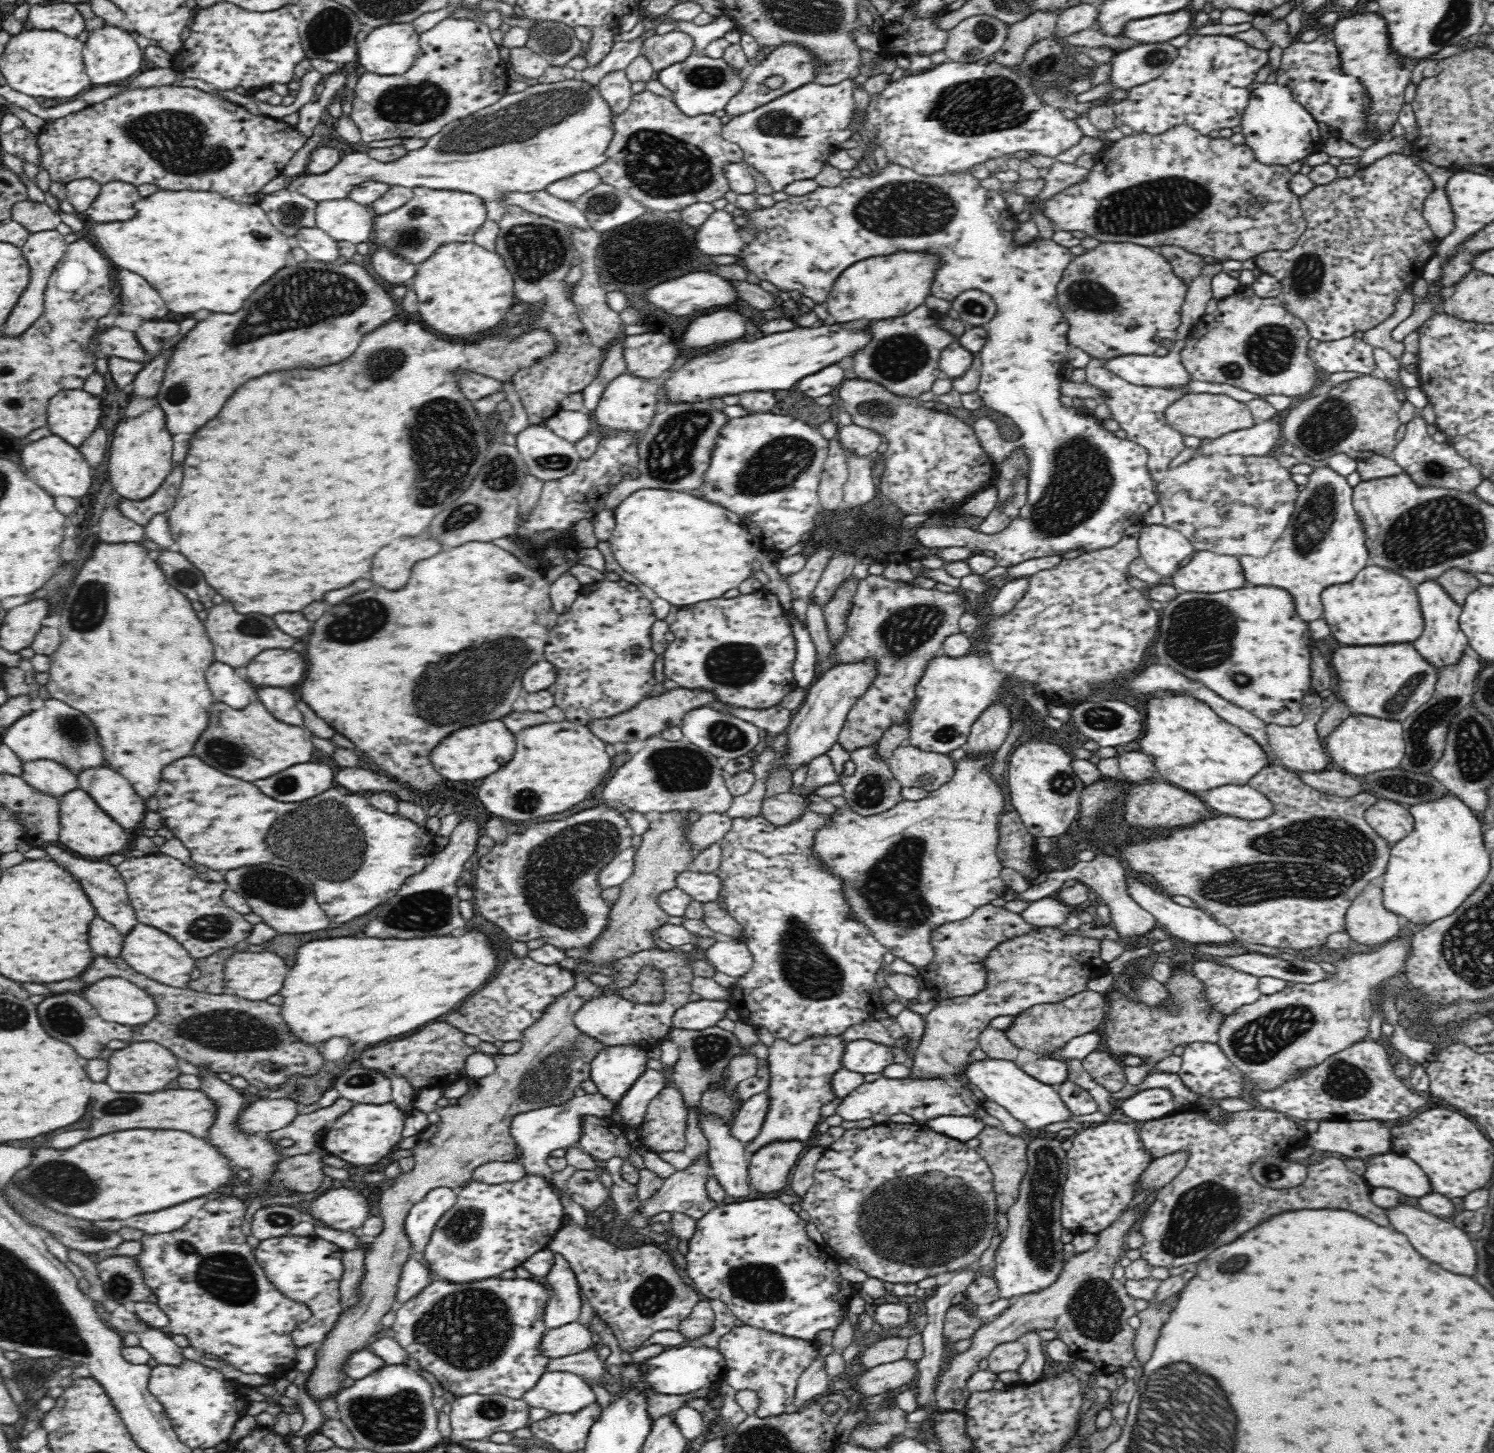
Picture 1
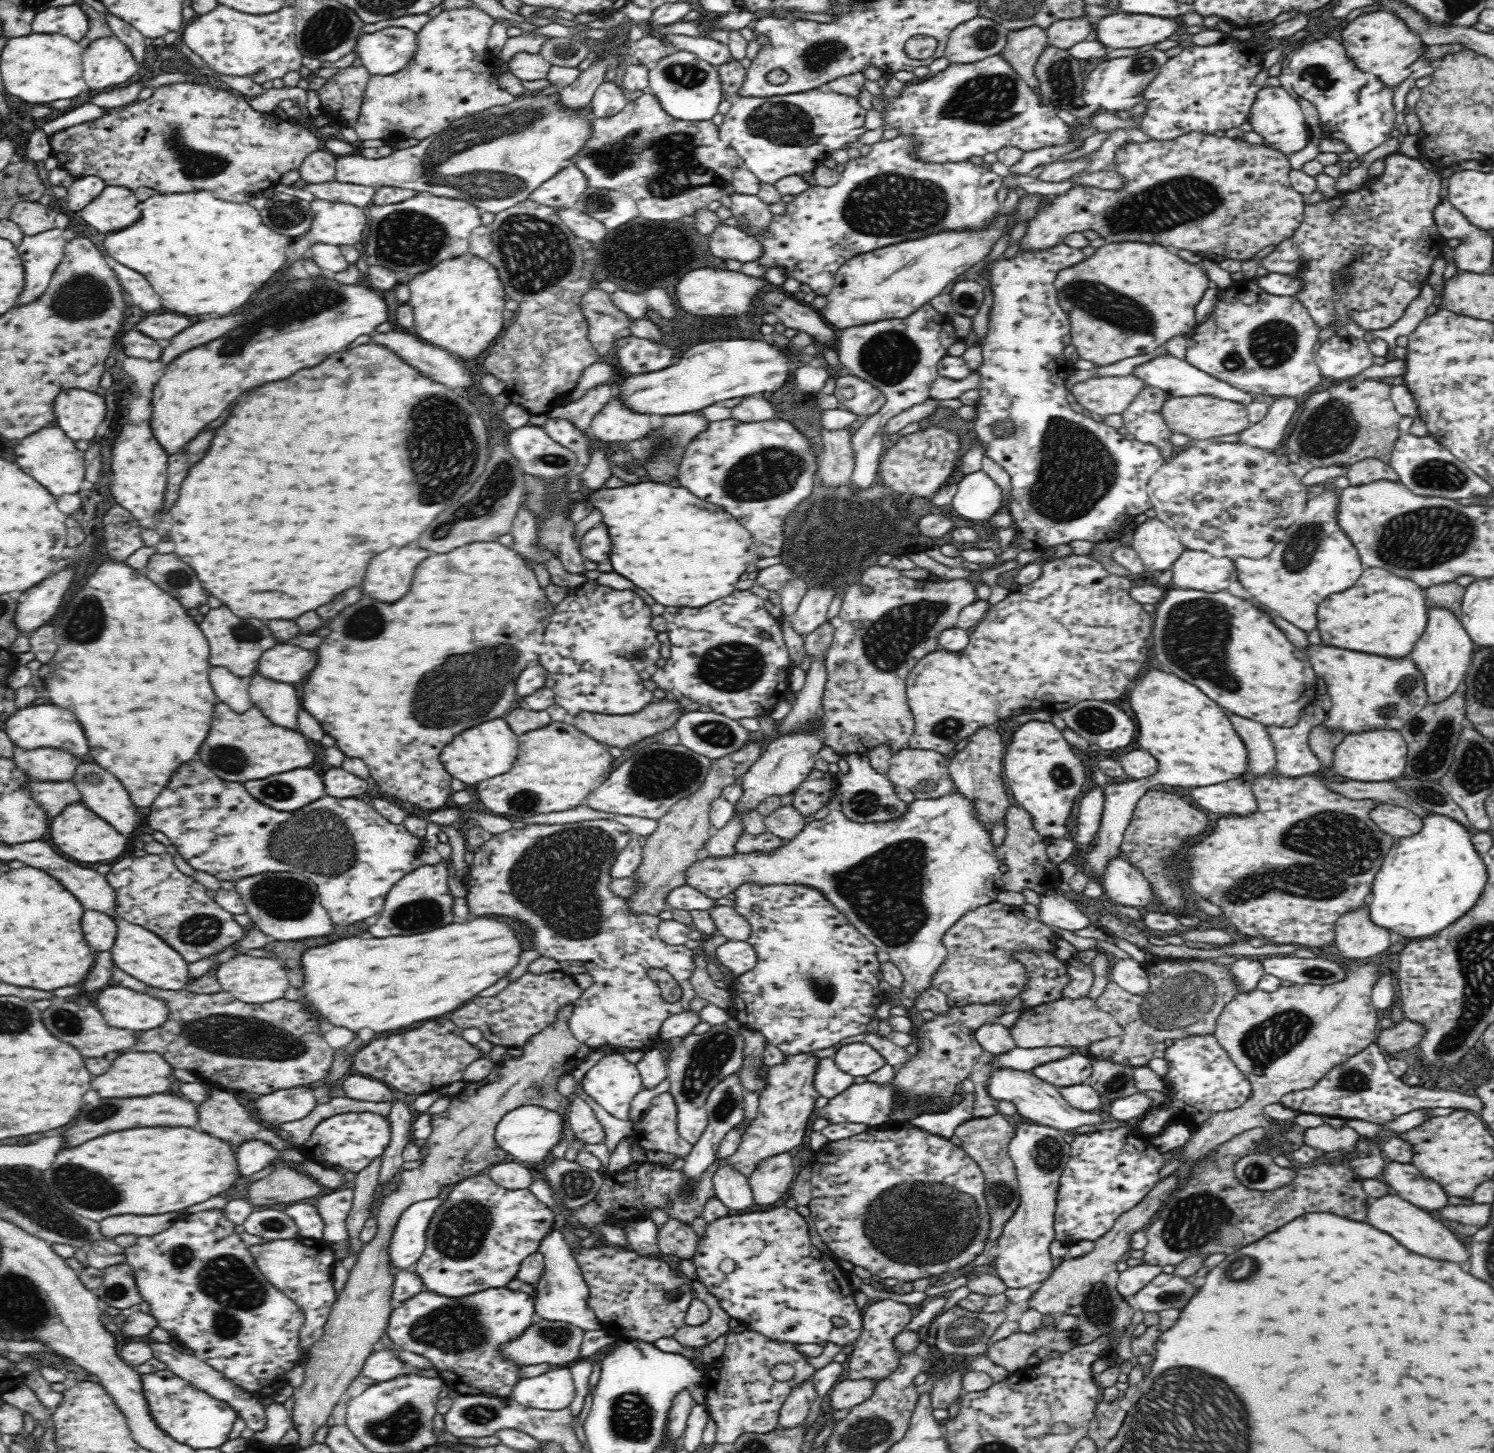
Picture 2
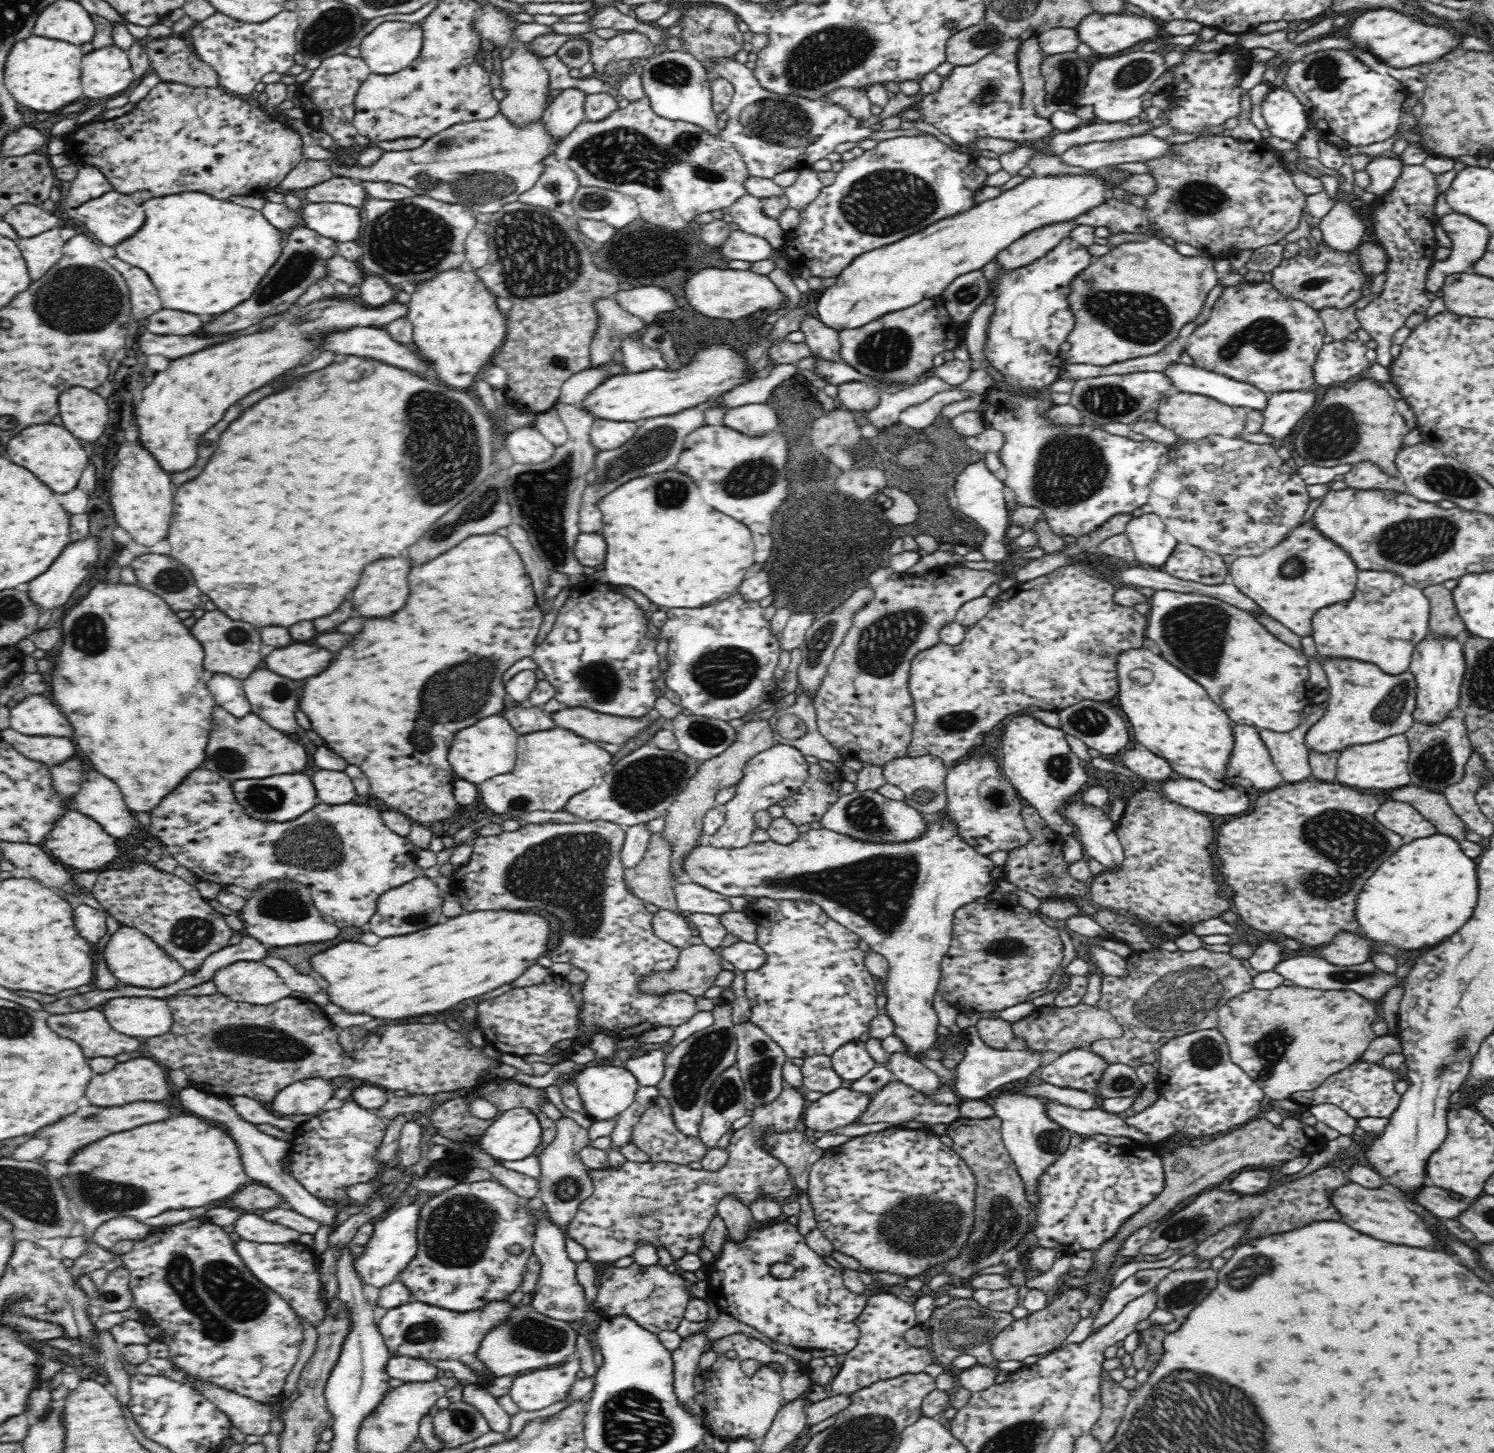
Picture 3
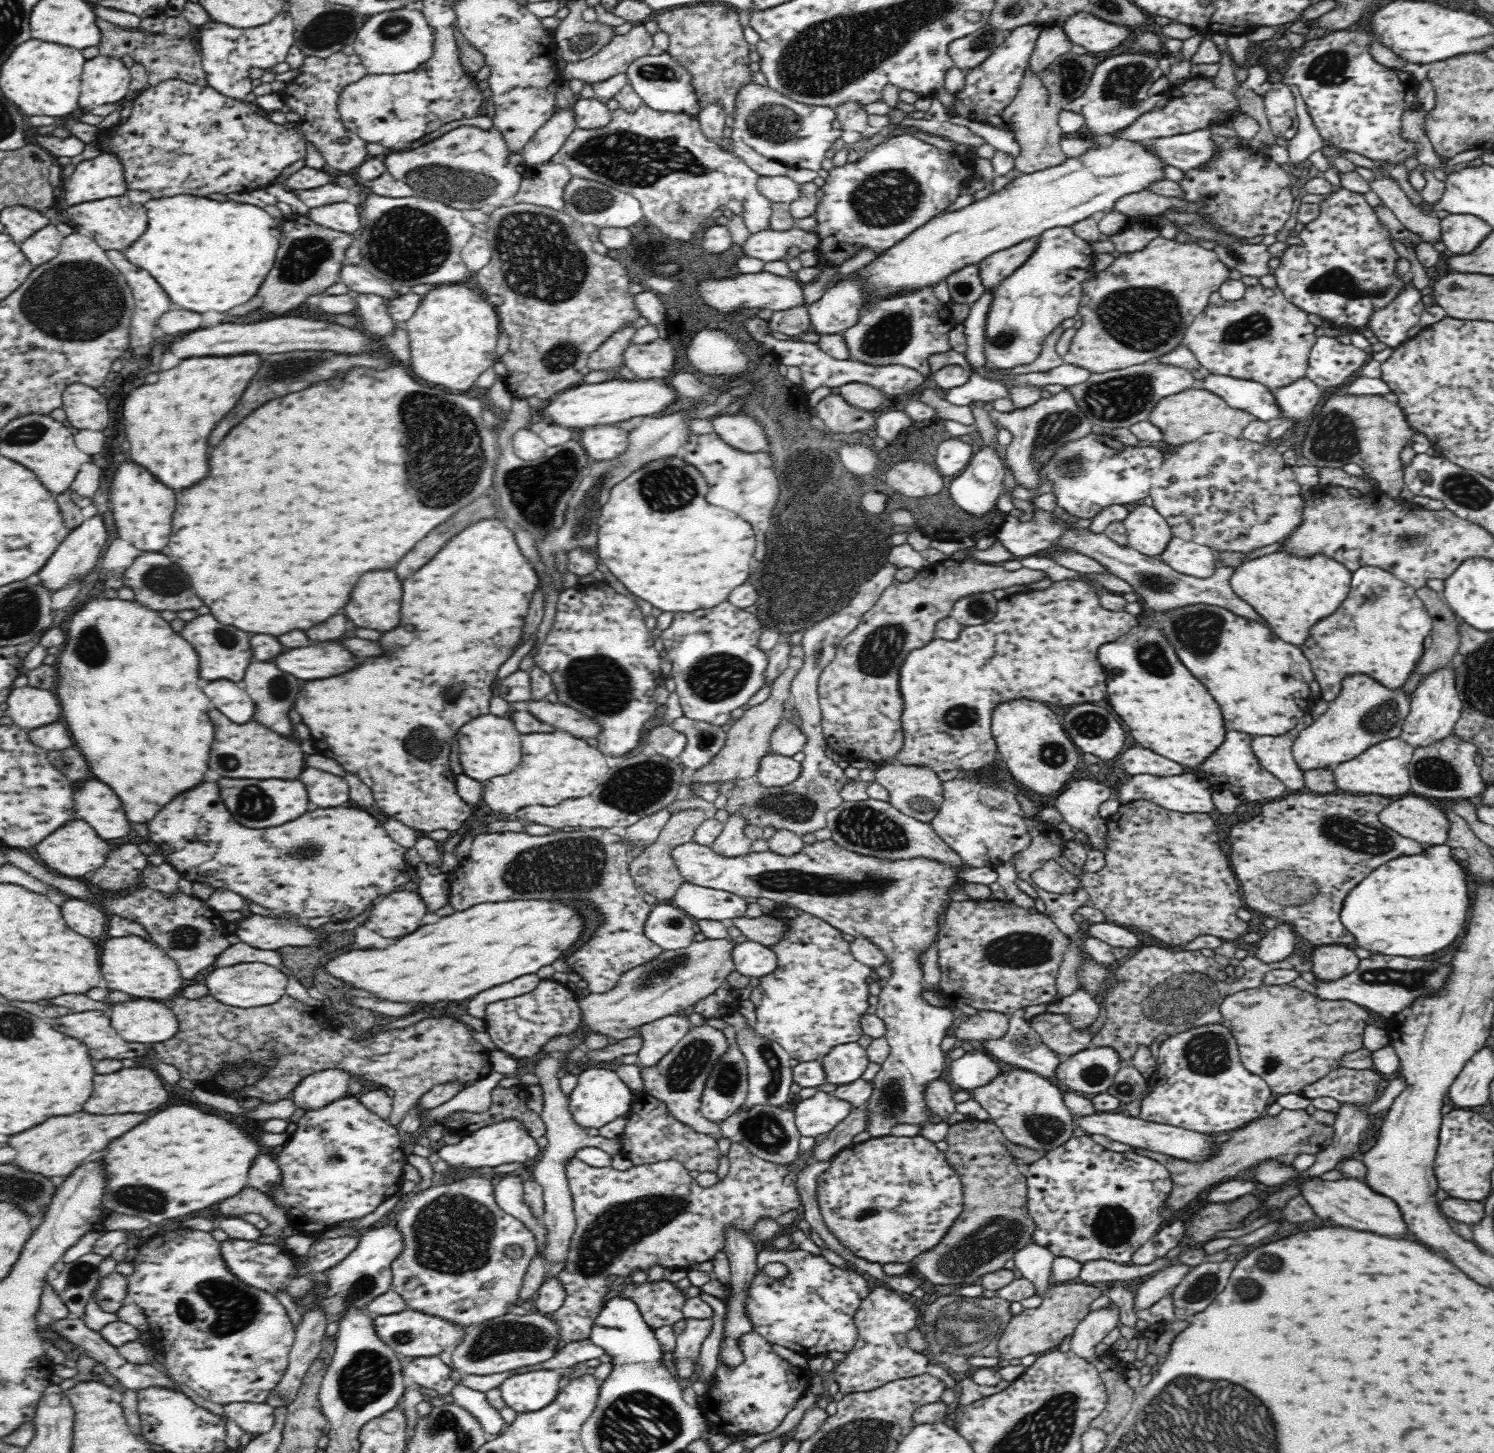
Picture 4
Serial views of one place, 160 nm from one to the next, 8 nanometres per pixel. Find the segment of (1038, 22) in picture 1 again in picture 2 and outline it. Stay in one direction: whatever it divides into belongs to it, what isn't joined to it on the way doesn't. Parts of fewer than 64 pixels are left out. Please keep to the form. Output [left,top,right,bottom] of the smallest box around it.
[999,26,1049,89]

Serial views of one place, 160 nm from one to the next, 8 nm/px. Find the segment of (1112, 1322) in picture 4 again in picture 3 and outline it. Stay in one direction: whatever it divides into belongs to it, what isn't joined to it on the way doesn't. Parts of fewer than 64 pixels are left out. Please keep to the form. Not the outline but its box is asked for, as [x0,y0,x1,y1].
[1094,1267,1170,1331]

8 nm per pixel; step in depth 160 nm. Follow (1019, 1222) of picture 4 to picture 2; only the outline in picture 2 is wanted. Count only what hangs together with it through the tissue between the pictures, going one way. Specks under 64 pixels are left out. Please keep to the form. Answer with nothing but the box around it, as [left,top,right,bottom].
[955,1113,1020,1238]

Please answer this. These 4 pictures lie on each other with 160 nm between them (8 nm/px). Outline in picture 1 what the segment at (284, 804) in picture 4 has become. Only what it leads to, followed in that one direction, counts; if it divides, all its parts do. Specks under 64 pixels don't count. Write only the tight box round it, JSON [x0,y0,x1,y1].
[256,762,334,802]

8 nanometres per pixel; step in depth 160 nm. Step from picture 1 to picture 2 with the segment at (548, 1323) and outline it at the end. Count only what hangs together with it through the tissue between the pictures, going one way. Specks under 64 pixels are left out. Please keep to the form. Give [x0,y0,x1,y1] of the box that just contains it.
[535,1229,603,1331]

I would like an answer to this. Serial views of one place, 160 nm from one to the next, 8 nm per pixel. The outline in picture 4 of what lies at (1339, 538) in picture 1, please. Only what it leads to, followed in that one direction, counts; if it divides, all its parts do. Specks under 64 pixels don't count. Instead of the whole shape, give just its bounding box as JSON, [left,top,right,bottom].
[1231,548,1352,644]

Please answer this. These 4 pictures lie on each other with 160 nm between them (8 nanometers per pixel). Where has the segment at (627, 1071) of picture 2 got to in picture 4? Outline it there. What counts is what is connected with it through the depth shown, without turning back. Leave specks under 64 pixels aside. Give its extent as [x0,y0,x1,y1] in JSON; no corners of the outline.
[569,1067,639,1128]

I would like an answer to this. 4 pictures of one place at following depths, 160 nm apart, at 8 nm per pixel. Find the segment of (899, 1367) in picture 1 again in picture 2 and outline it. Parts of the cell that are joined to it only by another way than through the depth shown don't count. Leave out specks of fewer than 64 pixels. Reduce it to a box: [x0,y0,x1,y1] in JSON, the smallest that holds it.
[828,1378,878,1411]

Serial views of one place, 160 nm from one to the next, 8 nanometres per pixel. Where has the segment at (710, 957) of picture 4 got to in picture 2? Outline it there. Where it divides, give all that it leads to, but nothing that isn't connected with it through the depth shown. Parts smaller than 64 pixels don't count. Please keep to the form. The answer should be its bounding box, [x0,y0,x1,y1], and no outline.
[689,951,732,1009]

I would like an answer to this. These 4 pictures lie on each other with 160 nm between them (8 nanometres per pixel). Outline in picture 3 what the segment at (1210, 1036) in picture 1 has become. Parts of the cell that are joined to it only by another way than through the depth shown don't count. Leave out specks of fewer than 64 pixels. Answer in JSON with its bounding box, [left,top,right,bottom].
[1088,947,1252,1070]

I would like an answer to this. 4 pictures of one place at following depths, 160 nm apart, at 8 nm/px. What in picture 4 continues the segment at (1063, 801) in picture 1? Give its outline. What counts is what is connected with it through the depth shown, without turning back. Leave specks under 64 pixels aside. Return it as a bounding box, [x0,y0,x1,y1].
[991,699,1082,796]

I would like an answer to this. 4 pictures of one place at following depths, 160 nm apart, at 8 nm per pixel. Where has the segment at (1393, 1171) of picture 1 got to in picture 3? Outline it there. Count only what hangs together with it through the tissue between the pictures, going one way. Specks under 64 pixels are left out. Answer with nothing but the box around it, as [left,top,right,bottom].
[1416,1186,1471,1218]

